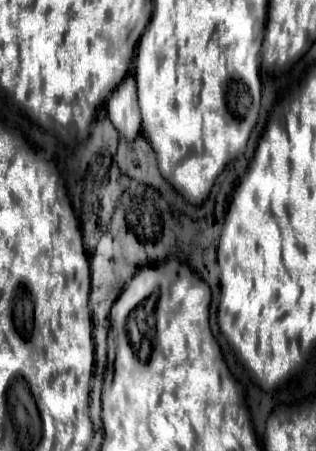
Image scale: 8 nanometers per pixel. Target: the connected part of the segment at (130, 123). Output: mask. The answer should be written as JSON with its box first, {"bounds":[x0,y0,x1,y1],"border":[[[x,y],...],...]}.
{"bounds":[106,73,140,141],"border":[[[128,73],[128,79],[124,79],[124,83],[116,87],[116,91],[112,91],[106,103],[106,111],[120,135],[128,141],[134,141],[140,133],[140,107],[136,99],[134,73]]]}

